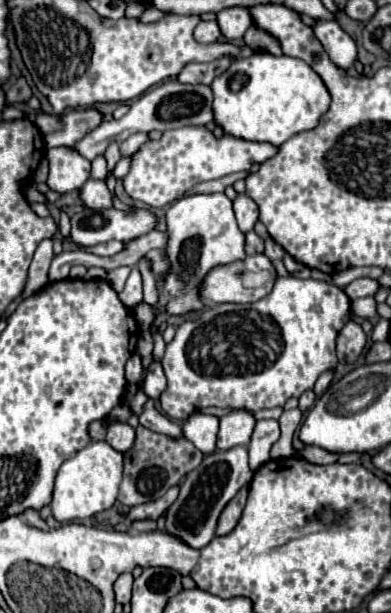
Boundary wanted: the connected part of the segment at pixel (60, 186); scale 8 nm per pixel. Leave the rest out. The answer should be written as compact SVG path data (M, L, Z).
M60 146L60 148L48 148L48 186L60 194L72 192L80 188L88 176L90 176L90 162L78 154L78 150Z

